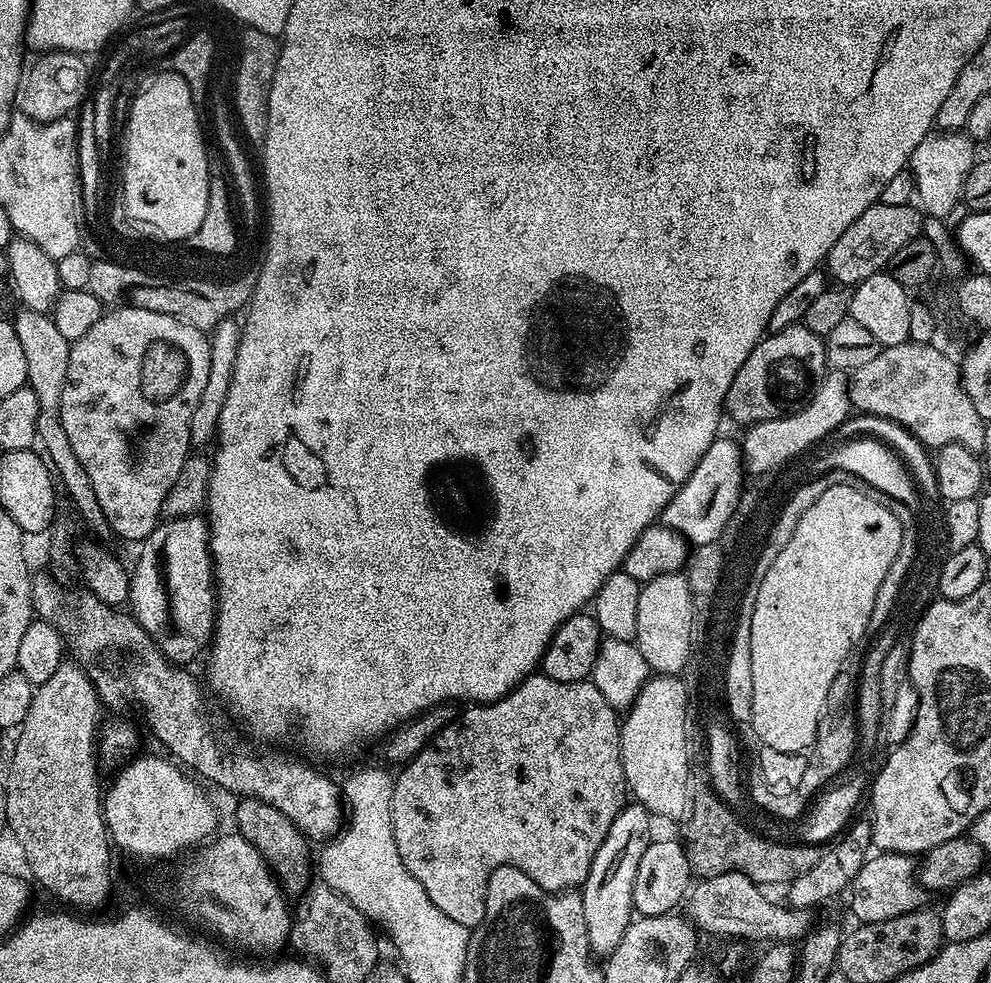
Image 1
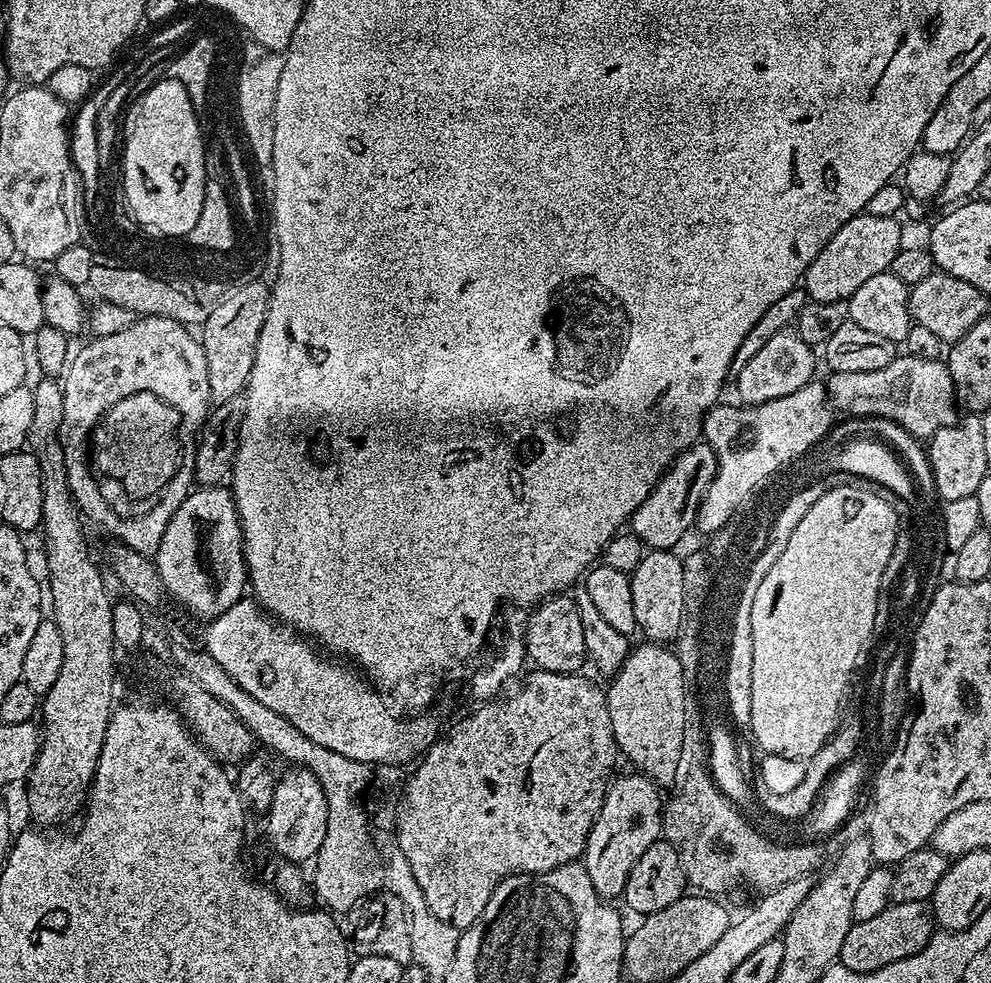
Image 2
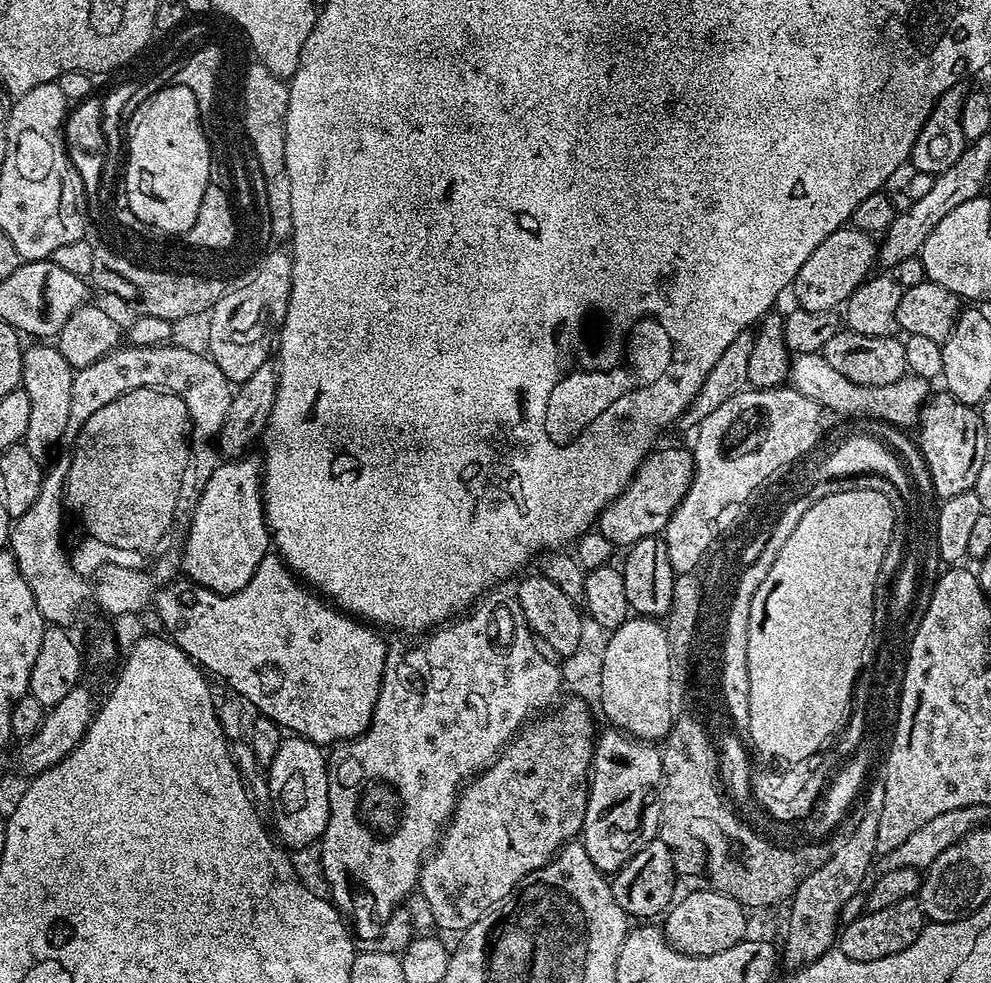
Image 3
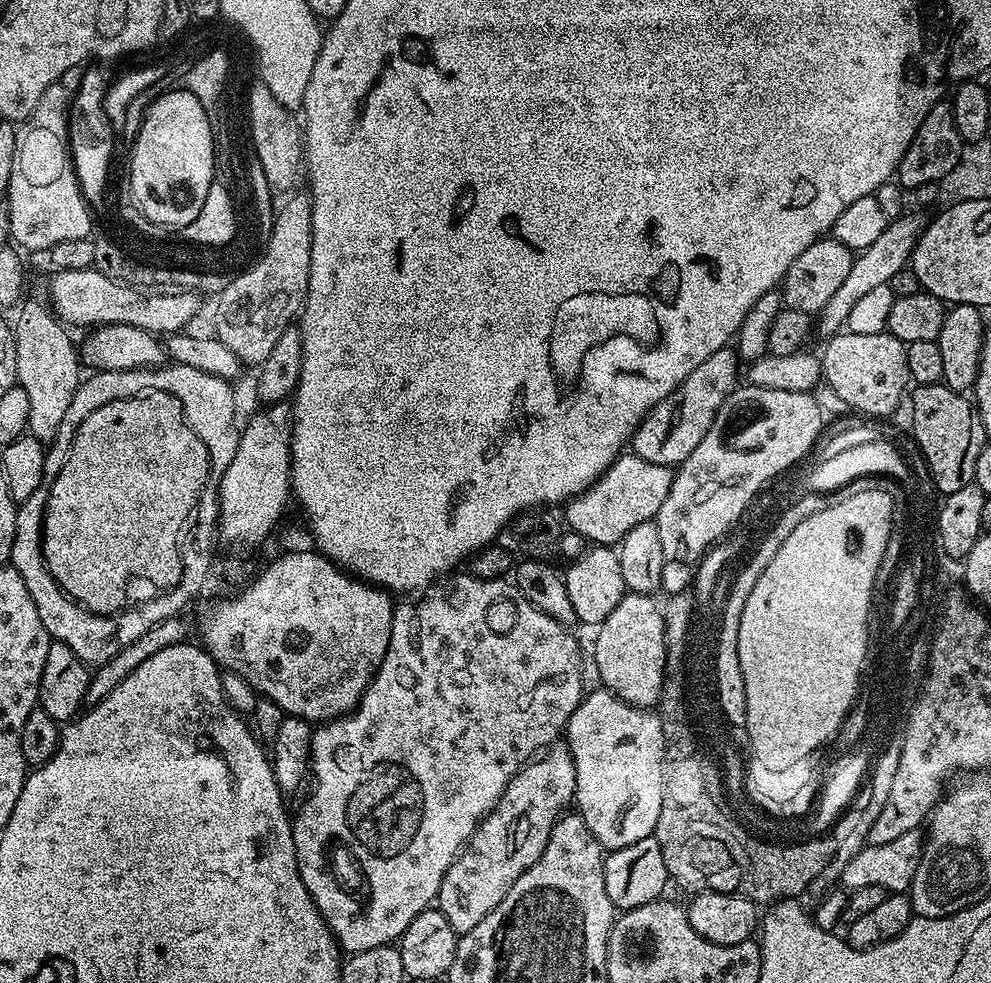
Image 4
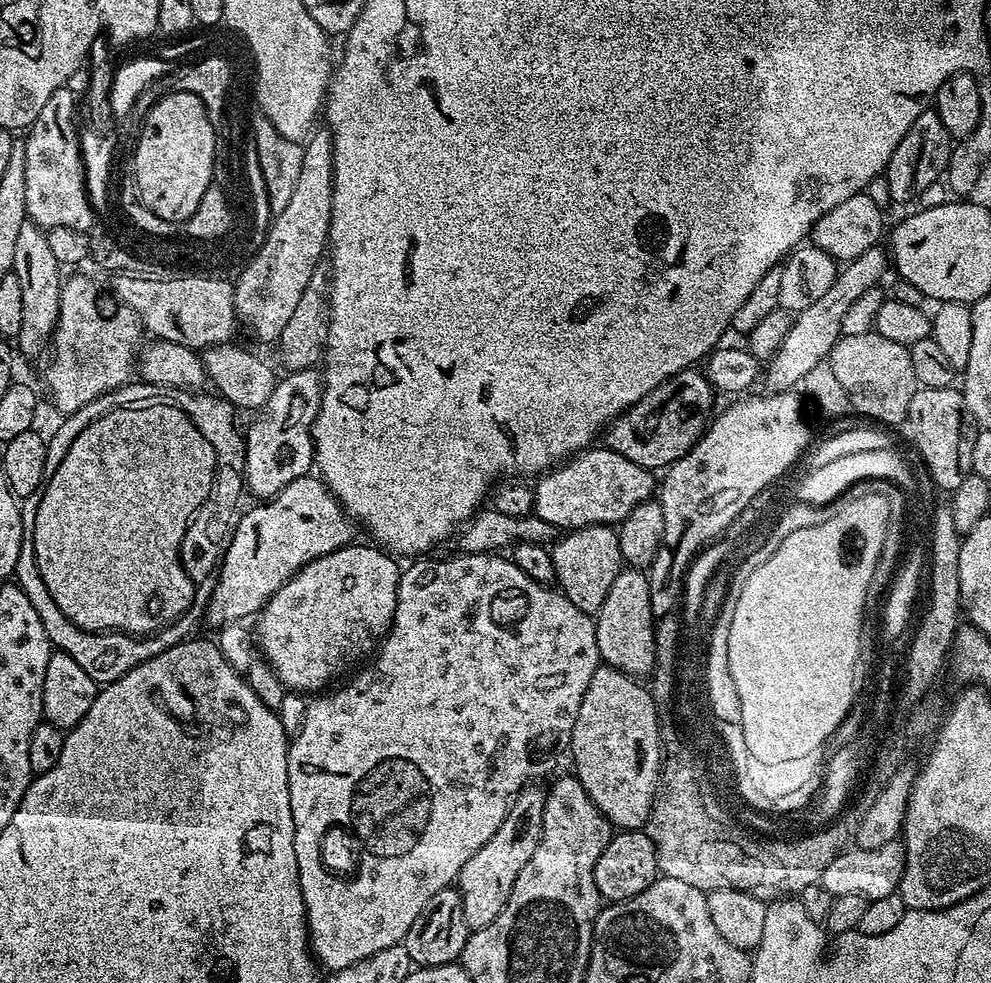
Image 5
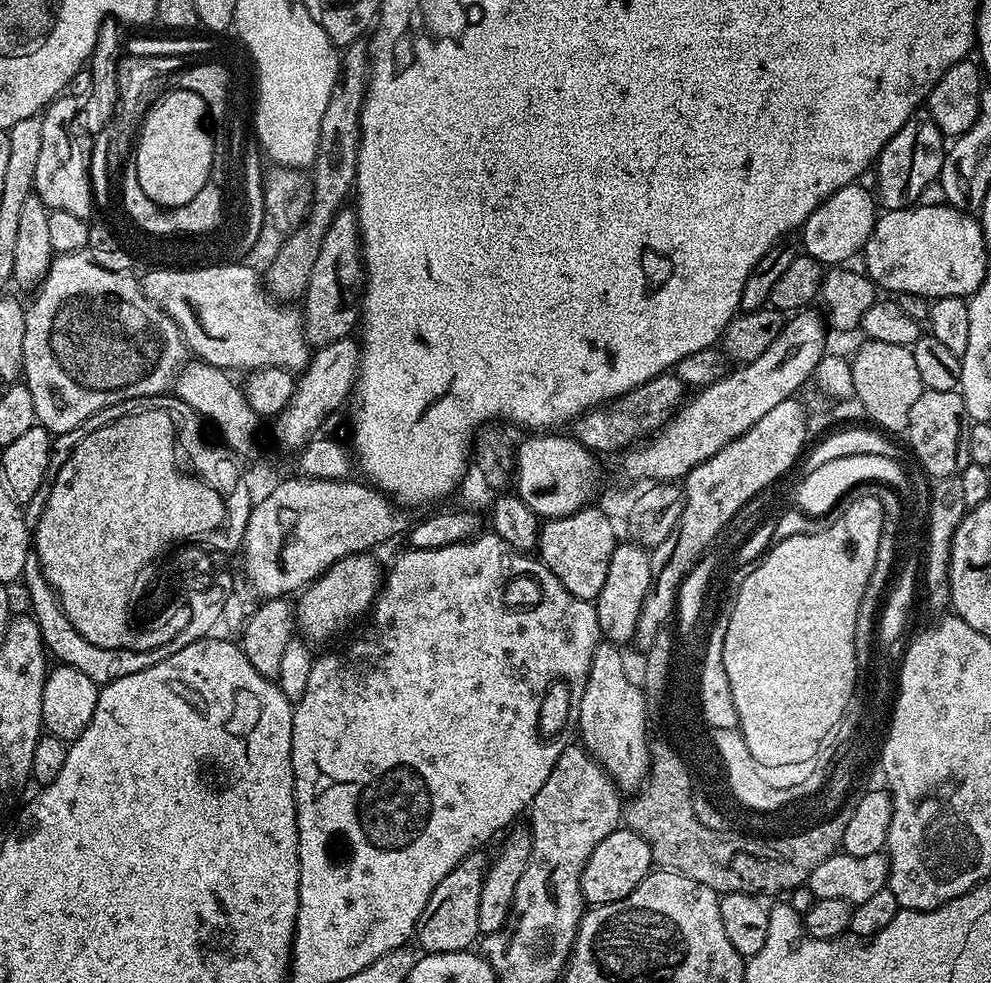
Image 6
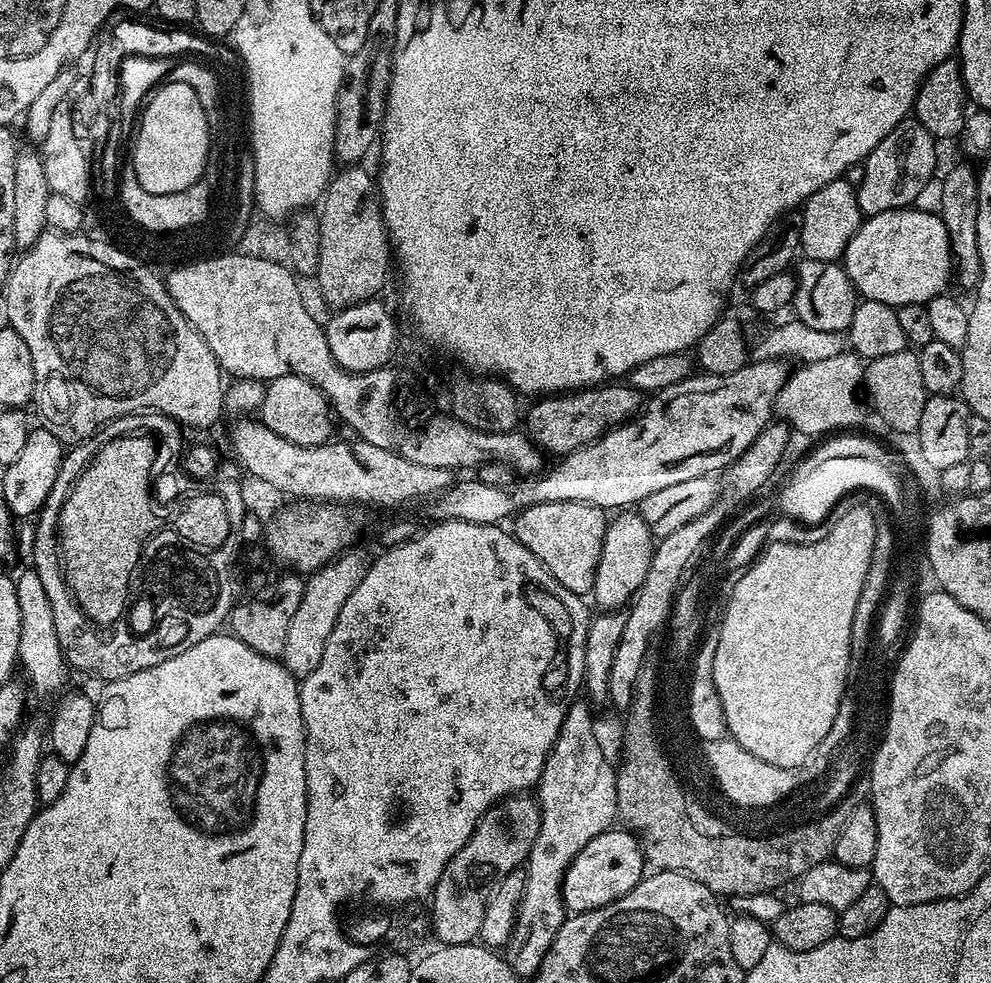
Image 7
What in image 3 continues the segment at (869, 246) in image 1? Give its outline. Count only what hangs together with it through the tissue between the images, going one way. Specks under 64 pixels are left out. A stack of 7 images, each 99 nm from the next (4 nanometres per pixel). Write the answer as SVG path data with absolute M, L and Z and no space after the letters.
M851 226L834 230L834 234L830 234L830 238L826 238L826 242L818 242L818 250L814 250L814 254L810 254L810 258L806 258L806 262L802 262L802 270L798 270L798 274L792 280L790 296L792 295L796 299L795 303L799 307L806 310L826 310L831 312L839 309L847 304L850 294L854 294L854 290L858 285L864 283L866 277L873 271L873 269L871 270L872 264L874 268L877 260L878 244L869 233Z

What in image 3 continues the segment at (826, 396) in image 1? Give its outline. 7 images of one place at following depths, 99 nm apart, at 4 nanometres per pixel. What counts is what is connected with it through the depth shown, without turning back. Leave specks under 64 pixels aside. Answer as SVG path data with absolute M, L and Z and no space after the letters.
M791 386L779 388L752 388L734 394L734 398L726 398L714 414L700 421L696 436L696 469L690 482L690 490L686 490L686 498L674 510L674 514L665 526L662 539L670 554L673 572L696 572L696 563L709 555L708 547L712 544L712 527L724 516L727 508L735 504L743 505L751 500L752 493L760 483L771 481L779 468L795 462L799 456L804 456L820 440L820 415L822 409L818 402L806 398L806 394L798 394Z

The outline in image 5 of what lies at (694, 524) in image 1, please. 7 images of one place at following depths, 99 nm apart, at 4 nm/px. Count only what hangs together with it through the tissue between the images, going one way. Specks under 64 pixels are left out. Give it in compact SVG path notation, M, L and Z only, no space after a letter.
M607 446L586 448L535 481L534 512L559 530L584 528L588 524L616 526L653 495L652 476L649 469L622 458L622 454Z

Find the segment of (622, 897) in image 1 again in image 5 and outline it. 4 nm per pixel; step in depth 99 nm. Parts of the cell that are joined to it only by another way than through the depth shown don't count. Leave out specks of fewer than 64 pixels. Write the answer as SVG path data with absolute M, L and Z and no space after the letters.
M596 668L594 678L590 678L590 686L586 686L582 706L578 706L578 718L574 722L570 745L576 779L582 782L594 806L598 806L605 818L620 830L640 830L647 825L662 775L661 734L656 717L657 709L652 701L652 692L640 684L643 683L639 679L619 672L617 668Z

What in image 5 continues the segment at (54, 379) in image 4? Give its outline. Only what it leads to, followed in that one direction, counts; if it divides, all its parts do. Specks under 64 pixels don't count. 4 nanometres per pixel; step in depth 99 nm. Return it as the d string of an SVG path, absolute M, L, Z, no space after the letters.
M26 222L22 230L18 230L18 239L14 246L14 262L12 271L22 285L22 330L14 337L20 343L20 352L24 356L36 356L49 347L52 332L58 322L60 309L60 286L62 283L62 265L54 253L50 251L50 242L45 229L37 224Z

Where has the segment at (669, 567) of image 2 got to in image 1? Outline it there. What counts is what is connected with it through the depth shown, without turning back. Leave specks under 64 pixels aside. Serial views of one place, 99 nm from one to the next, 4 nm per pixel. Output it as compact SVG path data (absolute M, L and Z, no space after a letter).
M680 572L656 576L638 594L638 630L635 646L653 673L680 676L691 658L691 628L694 619L692 592L687 575Z

